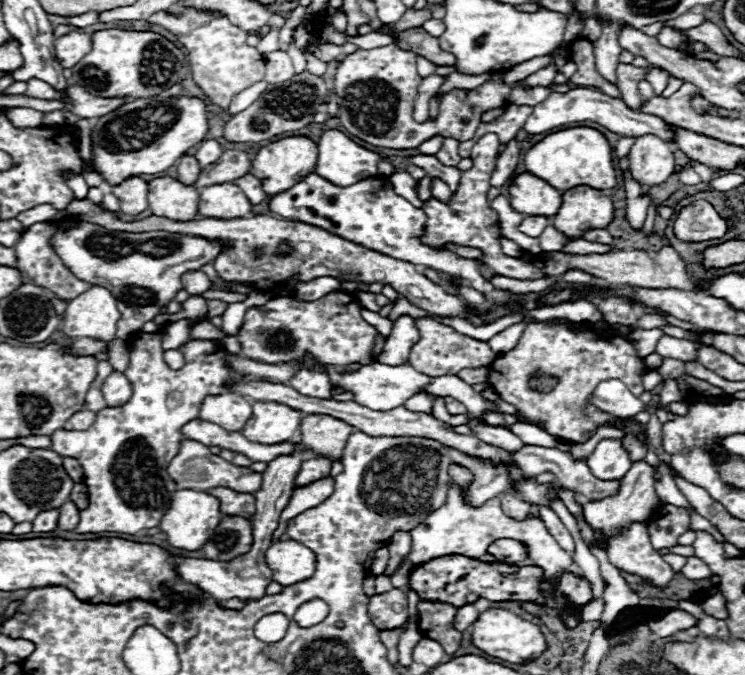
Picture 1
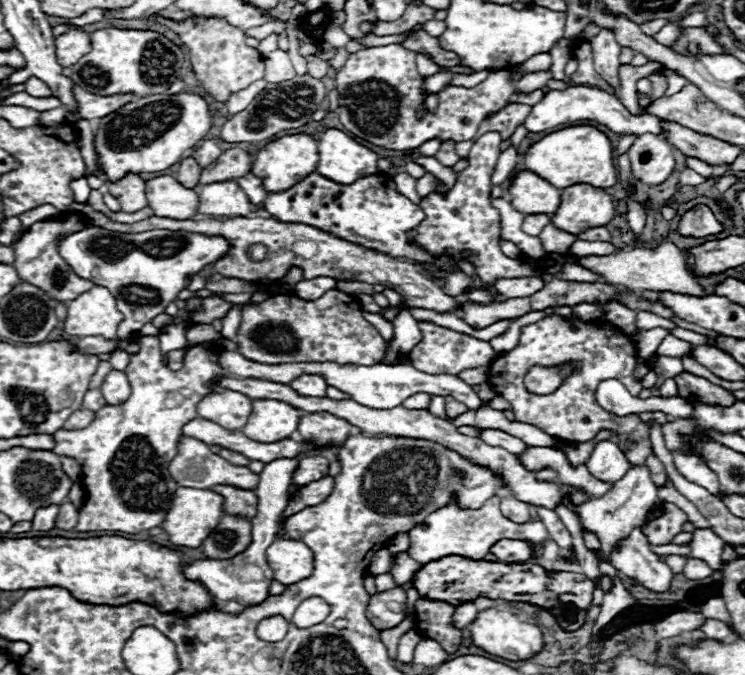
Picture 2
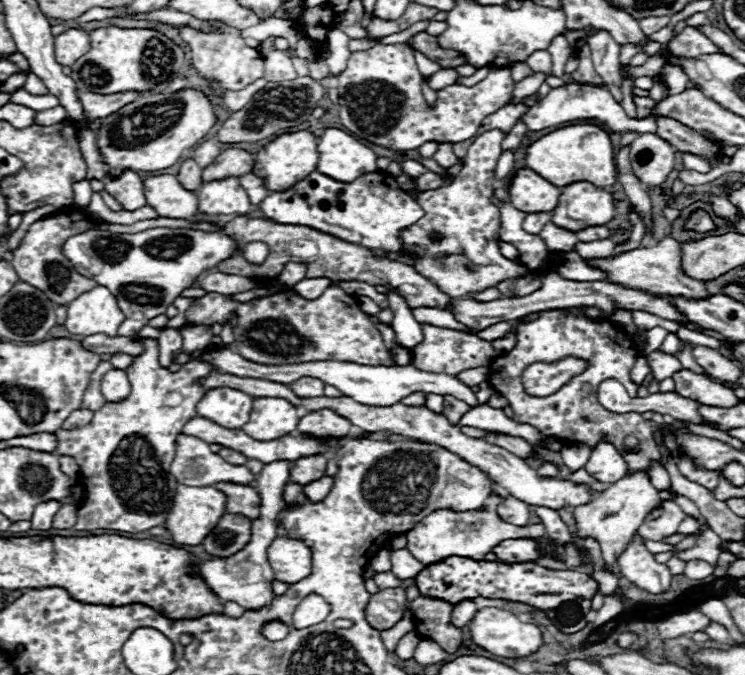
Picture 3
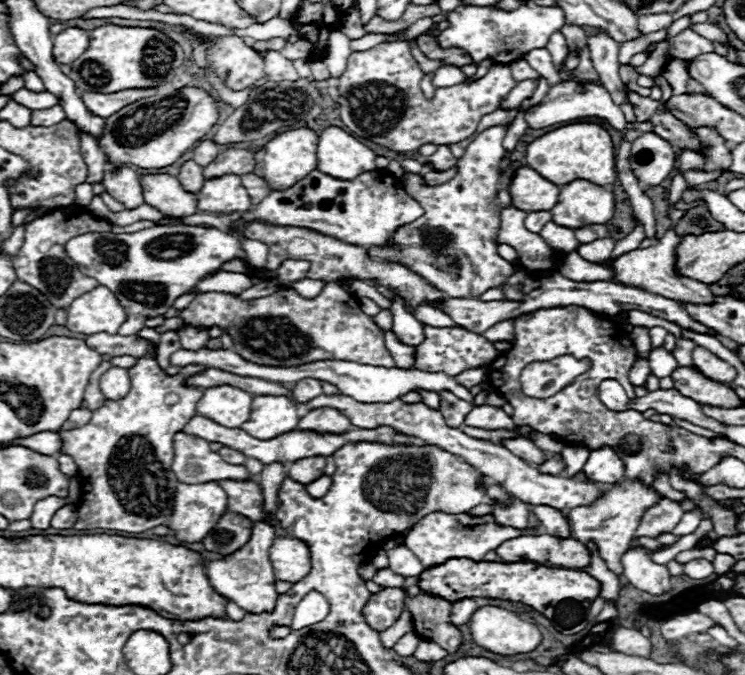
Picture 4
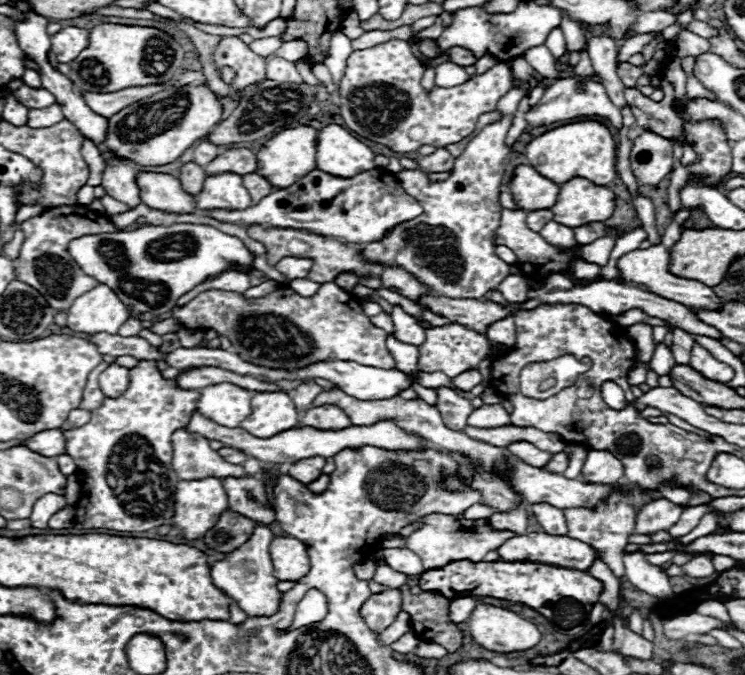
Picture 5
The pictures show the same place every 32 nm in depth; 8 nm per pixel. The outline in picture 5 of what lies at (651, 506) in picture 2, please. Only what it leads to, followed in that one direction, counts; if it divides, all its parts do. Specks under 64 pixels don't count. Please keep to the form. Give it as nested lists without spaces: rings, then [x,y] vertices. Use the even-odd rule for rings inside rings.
[[[632,486],[632,490],[628,494],[612,494],[610,500],[606,504],[598,504],[598,508],[594,512],[588,508],[568,508],[568,510],[564,510],[568,536],[580,538],[582,542],[592,544],[594,548],[598,546],[598,550],[604,554],[602,556],[604,564],[614,572],[616,578],[622,578],[624,576],[622,554],[624,554],[624,546],[628,542],[626,538],[634,530],[634,516],[638,512],[638,508],[648,502],[650,502],[648,494],[644,494],[640,488]]]

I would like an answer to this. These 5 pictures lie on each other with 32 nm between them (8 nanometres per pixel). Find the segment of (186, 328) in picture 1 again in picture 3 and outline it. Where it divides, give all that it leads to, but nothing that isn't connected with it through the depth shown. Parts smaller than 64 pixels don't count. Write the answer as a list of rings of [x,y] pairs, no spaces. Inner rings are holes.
[[[168,328],[164,334],[168,338],[160,338],[158,340],[158,346],[160,346],[160,364],[164,368],[168,368],[172,352],[176,352],[176,350],[182,348],[182,336],[180,336],[180,328]]]

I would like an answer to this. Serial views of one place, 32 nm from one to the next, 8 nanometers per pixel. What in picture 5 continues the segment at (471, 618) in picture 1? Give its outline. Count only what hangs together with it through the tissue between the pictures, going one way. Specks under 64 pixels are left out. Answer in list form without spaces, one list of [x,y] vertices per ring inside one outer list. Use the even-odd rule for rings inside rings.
[[[464,596],[464,598],[452,598],[450,600],[450,606],[448,606],[448,616],[452,622],[460,624],[460,622],[466,622],[468,616],[472,614],[476,606],[476,600],[470,598],[470,596]]]

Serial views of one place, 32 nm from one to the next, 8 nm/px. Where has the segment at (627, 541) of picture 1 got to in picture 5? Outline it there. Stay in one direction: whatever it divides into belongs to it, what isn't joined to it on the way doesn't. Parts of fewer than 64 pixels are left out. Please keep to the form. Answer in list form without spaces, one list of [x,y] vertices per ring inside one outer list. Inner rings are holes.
[[[642,552],[624,554],[624,568],[626,568],[628,582],[634,584],[638,590],[654,598],[674,600],[674,590],[668,582],[668,574],[662,572],[658,566],[648,564]]]

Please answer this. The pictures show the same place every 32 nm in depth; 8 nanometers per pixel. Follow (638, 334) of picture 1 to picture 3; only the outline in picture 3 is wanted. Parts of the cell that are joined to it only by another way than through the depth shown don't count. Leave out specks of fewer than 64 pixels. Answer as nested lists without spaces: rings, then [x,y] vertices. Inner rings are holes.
[[[655,327],[647,330],[644,336],[647,343],[642,350],[643,356],[648,356],[654,350],[658,350],[667,335],[668,332],[661,327]]]

